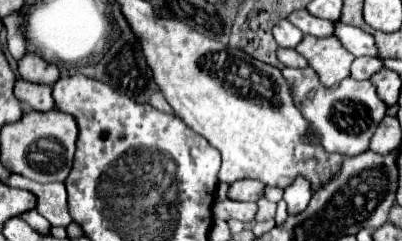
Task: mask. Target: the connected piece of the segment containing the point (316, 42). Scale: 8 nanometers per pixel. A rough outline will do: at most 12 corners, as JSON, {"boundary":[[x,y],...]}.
{"boundary":[[306,35],[296,51],[326,87],[350,77],[354,55],[338,37]]}

